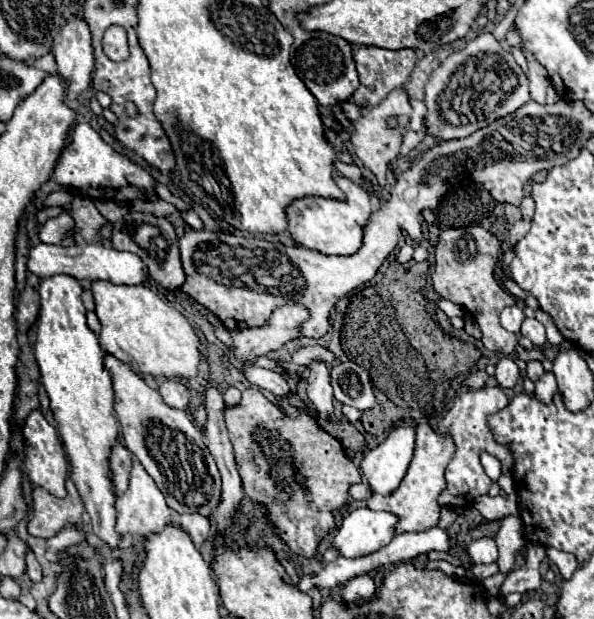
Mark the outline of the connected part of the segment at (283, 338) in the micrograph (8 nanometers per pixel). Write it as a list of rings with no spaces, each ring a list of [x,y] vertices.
[[[284,305],[278,307],[266,325],[232,331],[234,339],[234,359],[242,367],[252,367],[254,361],[270,351],[276,351],[288,341],[294,341],[300,335],[300,325],[308,319],[308,311],[302,305]]]

